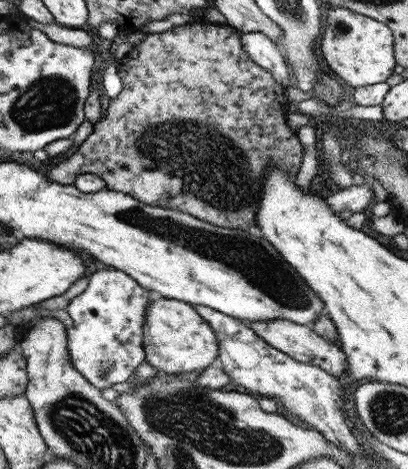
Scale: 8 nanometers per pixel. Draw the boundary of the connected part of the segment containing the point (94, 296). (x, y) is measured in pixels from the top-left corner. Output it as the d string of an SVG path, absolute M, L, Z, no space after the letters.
M114 268L95 271L87 278L85 290L65 307L73 321L73 327L66 328L67 350L71 366L101 392L114 384L126 382L136 368L146 362L142 326L144 310L154 295Z

